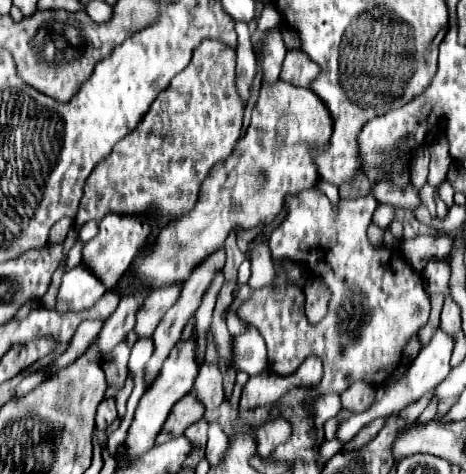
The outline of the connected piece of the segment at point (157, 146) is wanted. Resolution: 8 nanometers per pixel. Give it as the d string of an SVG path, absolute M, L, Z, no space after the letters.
M209 39L197 47L189 67L175 75L169 87L157 95L139 125L113 147L111 155L103 163L93 169L85 183L85 195L75 217L75 233L81 229L83 223L91 219L101 221L107 213L149 215L153 231L157 229L157 219L161 219L161 215L169 215L171 221L187 215L197 205L201 183L205 181L209 171L219 161L225 161L231 155L239 137L241 121L243 105L235 89L235 51L221 41Z

